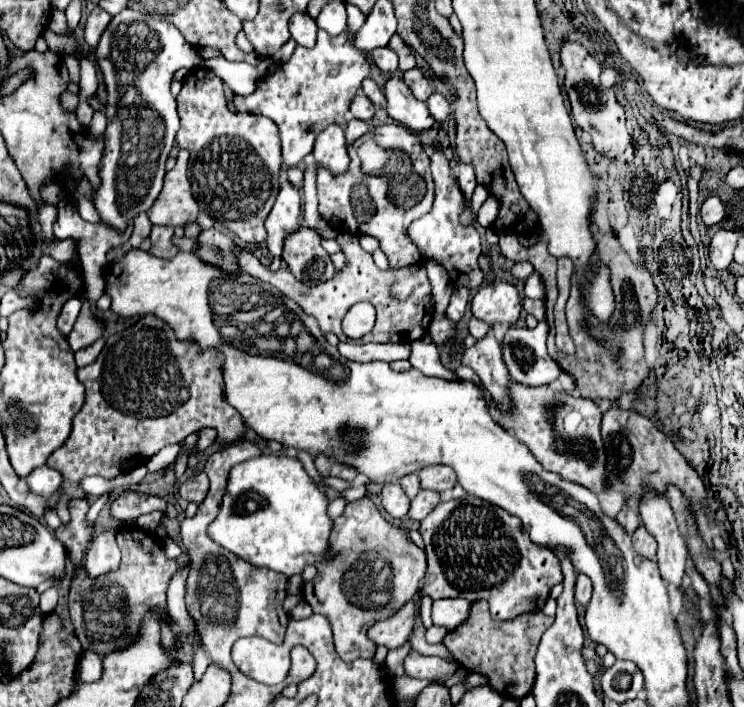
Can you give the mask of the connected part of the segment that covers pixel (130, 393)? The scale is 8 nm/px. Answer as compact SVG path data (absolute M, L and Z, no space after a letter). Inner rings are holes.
M152 315L138 319L134 325L130 325L120 333L110 335L98 359L92 365L78 369L78 381L86 387L84 407L74 417L74 427L66 443L48 457L48 467L58 469L64 477L64 483L59 488L60 497L56 509L62 523L70 521L68 503L72 499L89 498L89 495L80 487L82 477L86 475L102 475L106 479L112 479L118 473L144 465L162 447L182 441L186 435L204 427L214 427L218 431L220 445L228 445L228 443L236 443L236 439L244 439L246 425L242 421L242 415L234 407L230 407L224 397L222 363L224 363L224 355L220 351L216 349L200 351L196 343L178 341L174 331ZM168 403L182 403L182 405L178 405L174 411L166 411Z

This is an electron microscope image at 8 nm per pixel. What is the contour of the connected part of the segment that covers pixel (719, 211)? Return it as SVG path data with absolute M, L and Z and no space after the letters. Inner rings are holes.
M710 195L700 207L700 215L706 225L718 225L724 219L724 205L722 205L720 197Z

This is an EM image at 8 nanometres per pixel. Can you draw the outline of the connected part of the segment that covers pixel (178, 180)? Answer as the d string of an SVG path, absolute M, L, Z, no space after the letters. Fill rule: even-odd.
M188 151L178 153L178 163L164 177L164 187L156 203L148 209L148 219L152 225L172 225L182 227L188 221L196 221L200 209L192 195L186 169L188 169Z

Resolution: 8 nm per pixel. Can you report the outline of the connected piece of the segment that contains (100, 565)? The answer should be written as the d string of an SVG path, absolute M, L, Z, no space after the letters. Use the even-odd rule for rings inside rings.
M100 533L86 551L84 569L88 577L102 577L120 567L120 549L116 545L116 533Z

